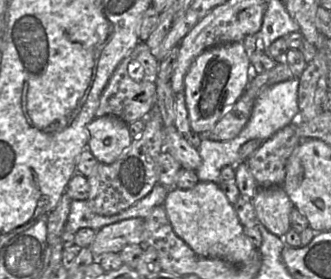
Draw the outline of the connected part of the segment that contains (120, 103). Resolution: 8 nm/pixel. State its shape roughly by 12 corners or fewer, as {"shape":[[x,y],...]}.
{"shape":[[144,41],[118,65],[96,118],[155,109],[159,61]]}

